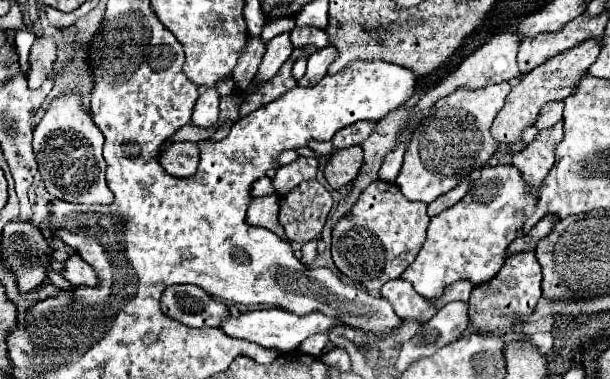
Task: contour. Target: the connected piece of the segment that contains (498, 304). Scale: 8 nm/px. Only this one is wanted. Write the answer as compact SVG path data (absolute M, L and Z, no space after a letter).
M522 251L522 253L514 253L512 257L508 257L500 269L500 273L488 283L476 285L472 289L470 295L470 323L486 333L488 329L504 329L510 331L514 319L524 319L526 315L530 315L542 295L540 289L542 283L542 271L540 271L540 263L534 257L534 251Z

